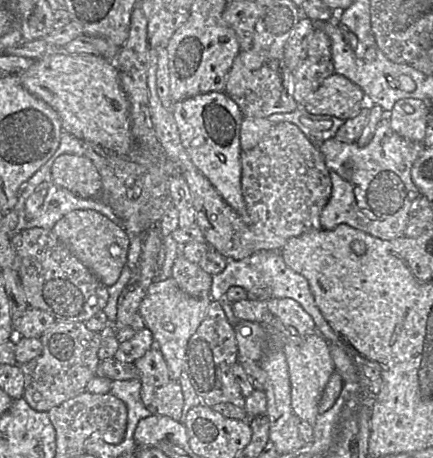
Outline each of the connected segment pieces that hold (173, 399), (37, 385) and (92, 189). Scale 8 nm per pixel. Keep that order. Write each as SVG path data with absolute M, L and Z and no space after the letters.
M154 347L135 362L141 382L141 399L152 415L167 416L180 421L184 397L161 351Z
M56 322L40 339L42 354L21 365L25 377L23 398L34 410L48 412L87 391L101 362L98 358L101 334L90 331L83 322Z
M63 154L53 162L52 179L55 184L83 199L95 199L102 192L101 176L86 156Z

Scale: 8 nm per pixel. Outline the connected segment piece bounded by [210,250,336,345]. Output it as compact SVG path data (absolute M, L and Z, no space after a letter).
M261 250L242 260L228 260L225 269L214 275L212 280L210 297L220 304L228 289L235 286L244 288L251 299L290 298L295 300L312 317L316 332L330 345L336 345L333 343L333 331L317 307L307 279L287 266L280 250Z

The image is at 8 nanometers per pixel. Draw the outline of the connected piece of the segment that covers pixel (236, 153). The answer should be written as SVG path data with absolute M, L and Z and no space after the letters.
M224 91L199 94L175 102L172 113L181 143L196 168L211 182L221 197L248 221L241 187L241 125L244 116L239 106Z

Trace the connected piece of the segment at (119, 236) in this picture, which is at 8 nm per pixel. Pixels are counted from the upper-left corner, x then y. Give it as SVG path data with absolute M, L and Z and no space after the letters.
M75 210L63 216L51 231L106 287L117 282L126 266L130 246L129 236L121 225L95 211Z

